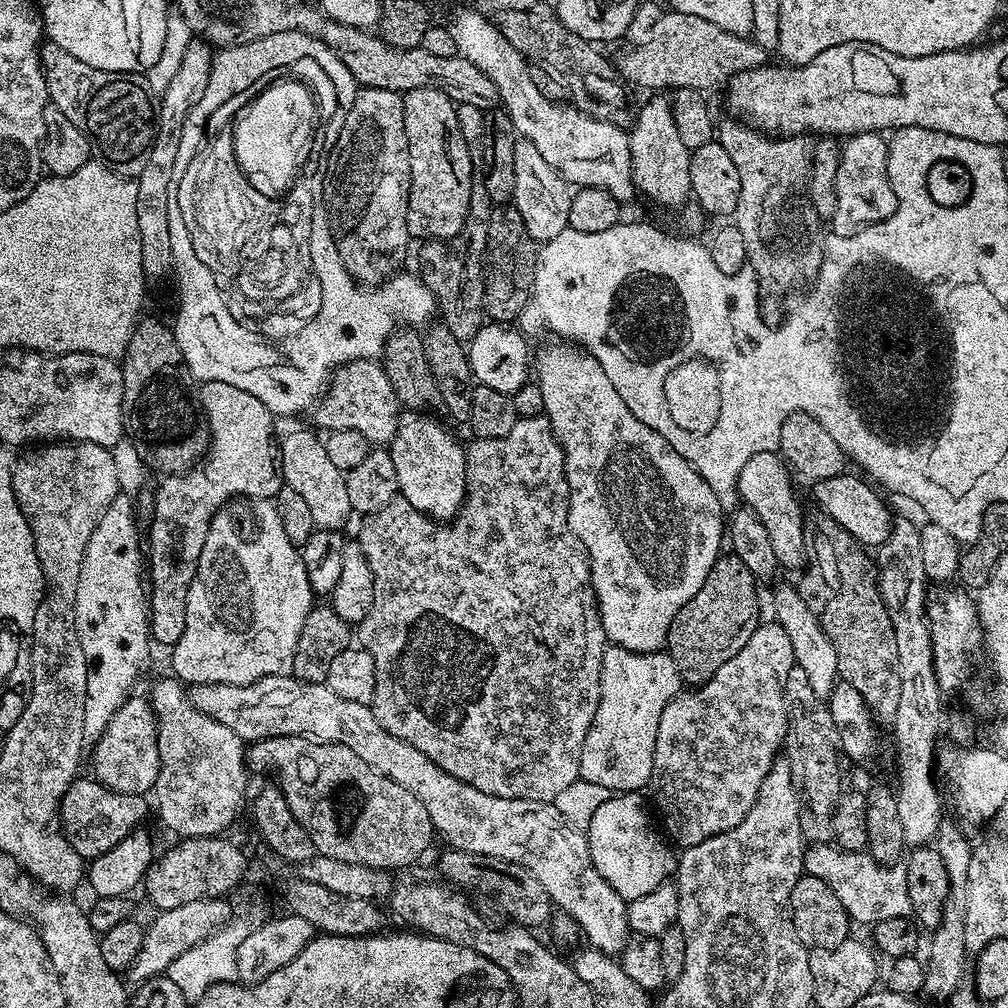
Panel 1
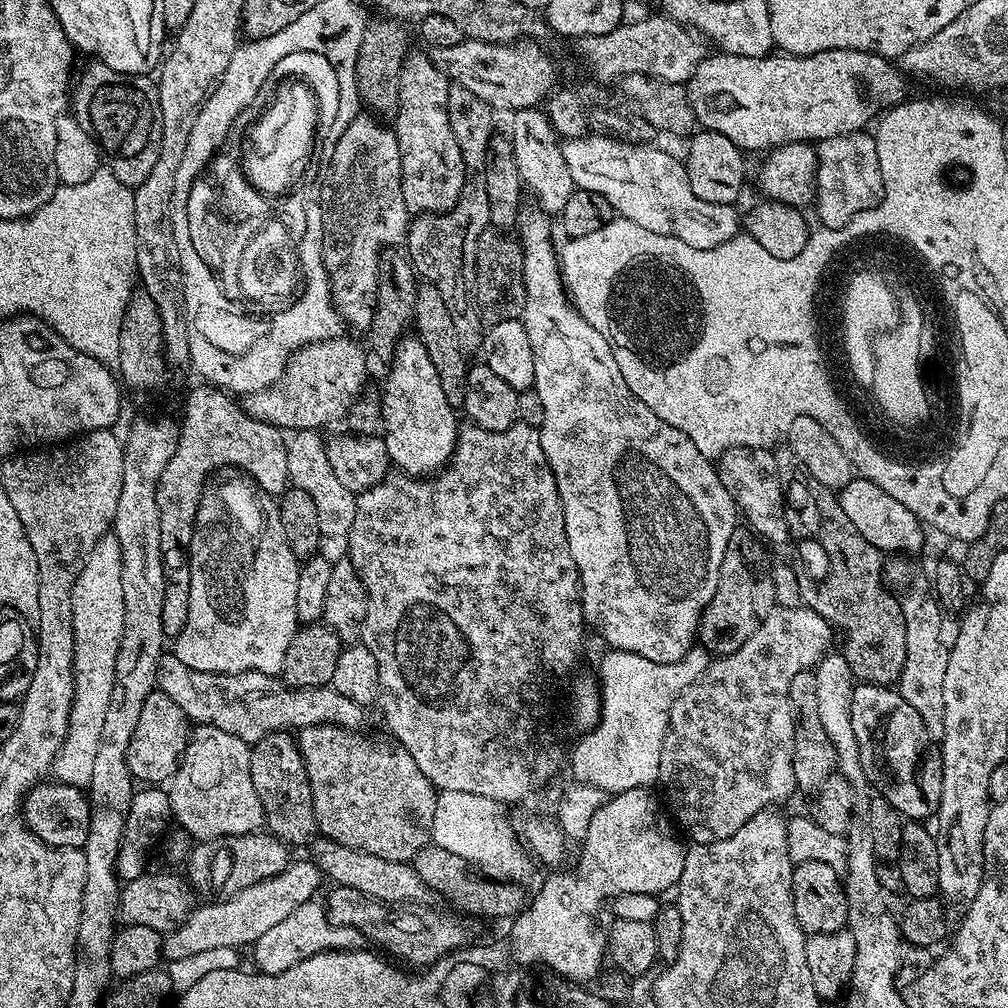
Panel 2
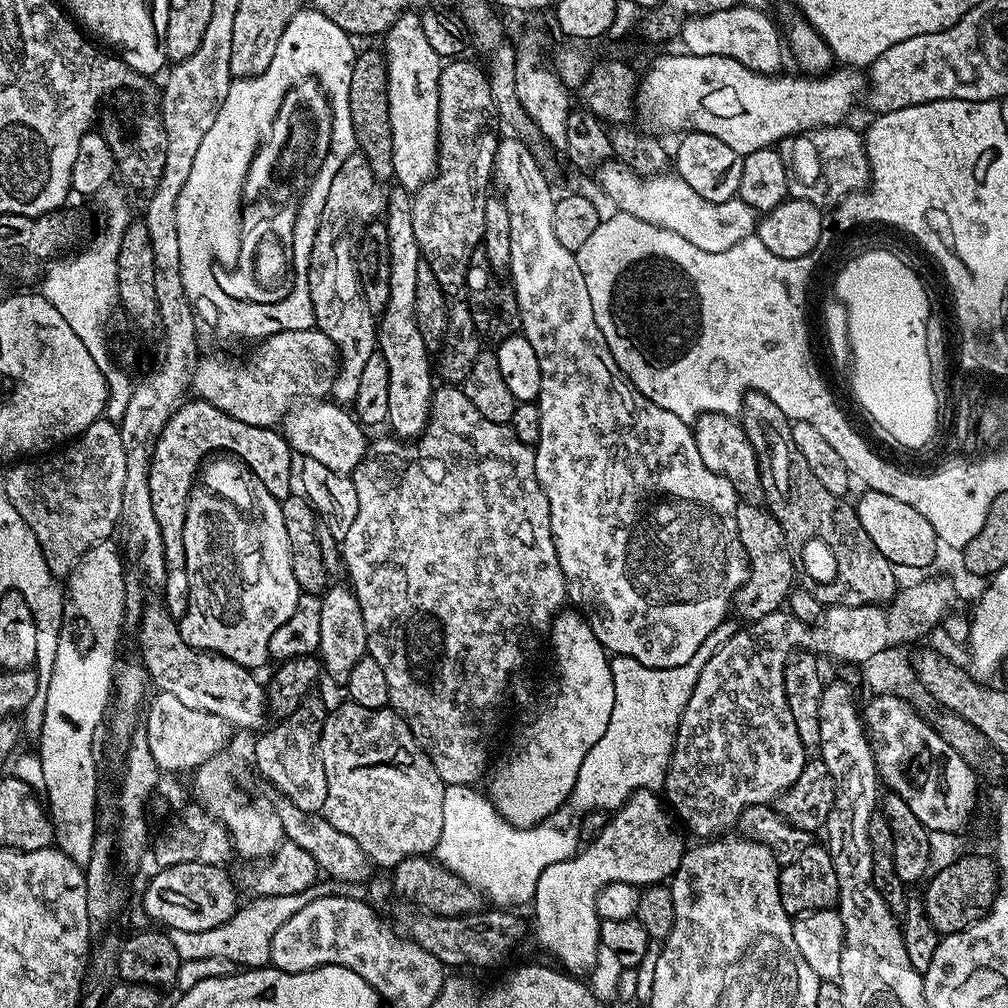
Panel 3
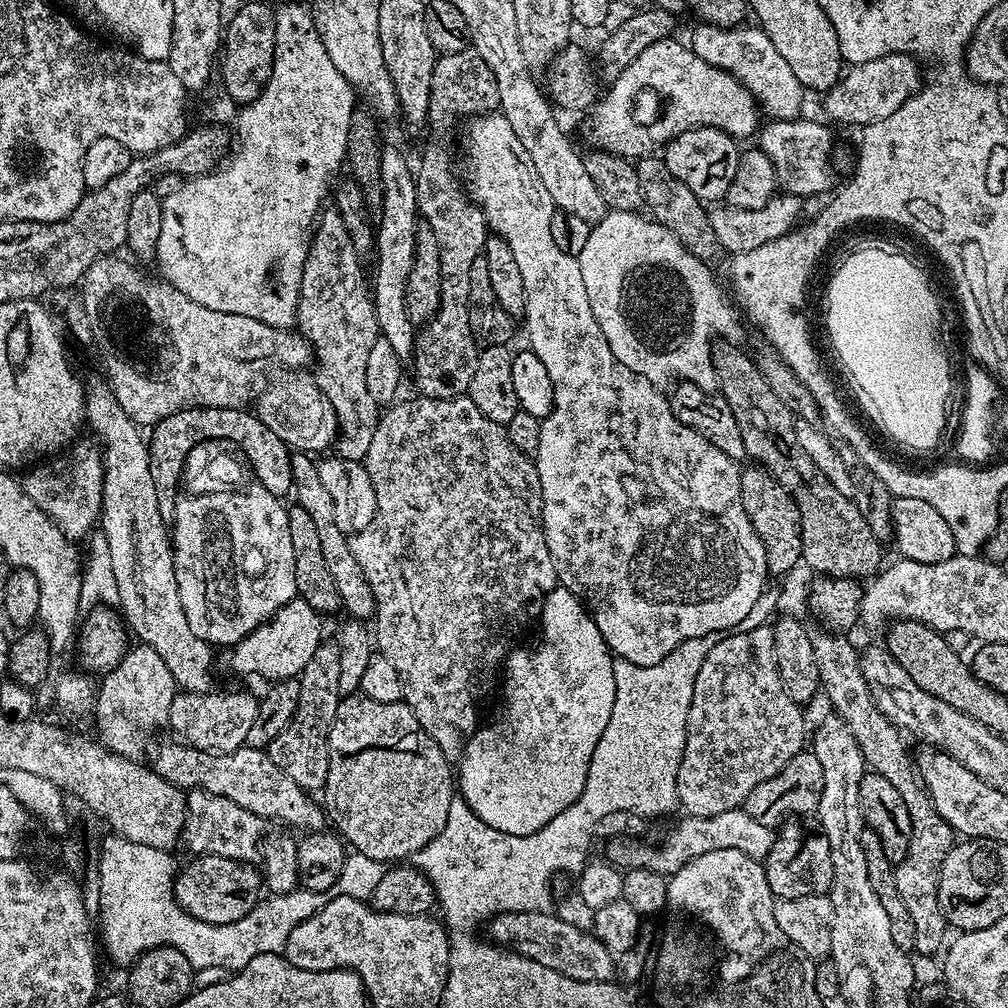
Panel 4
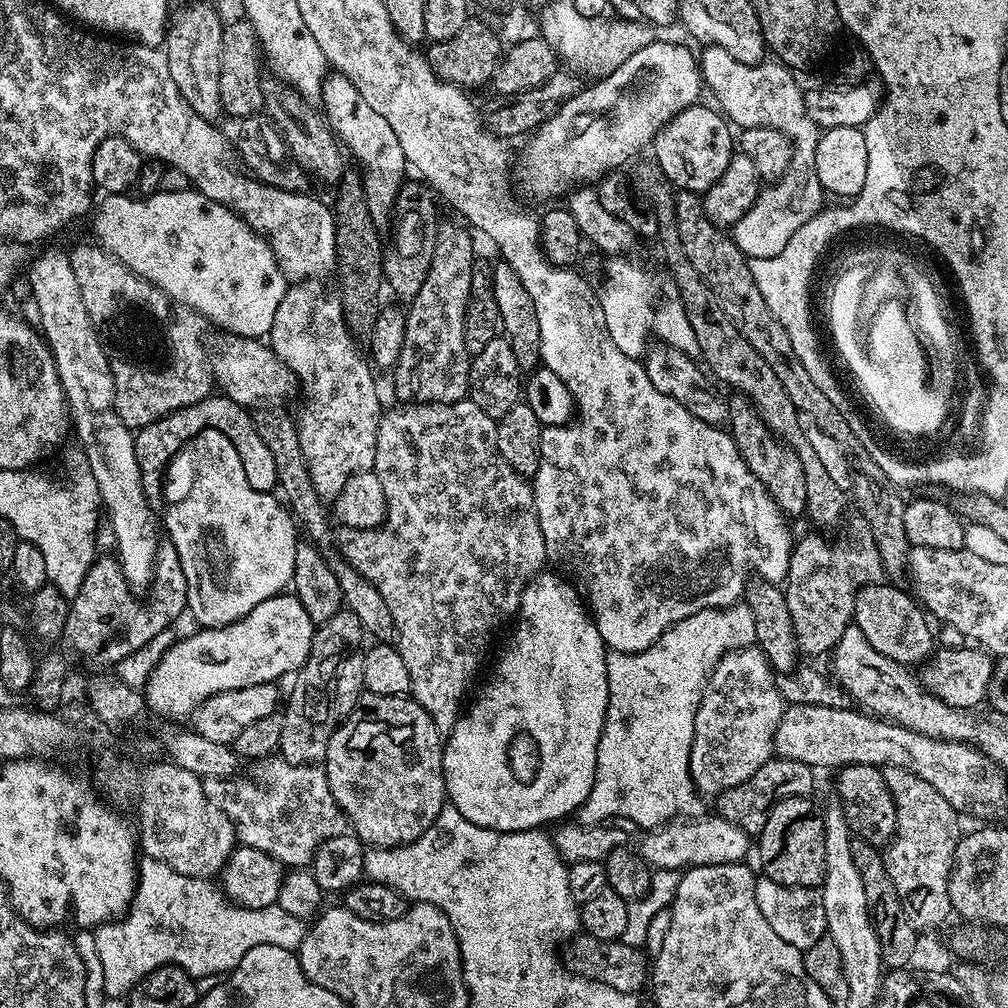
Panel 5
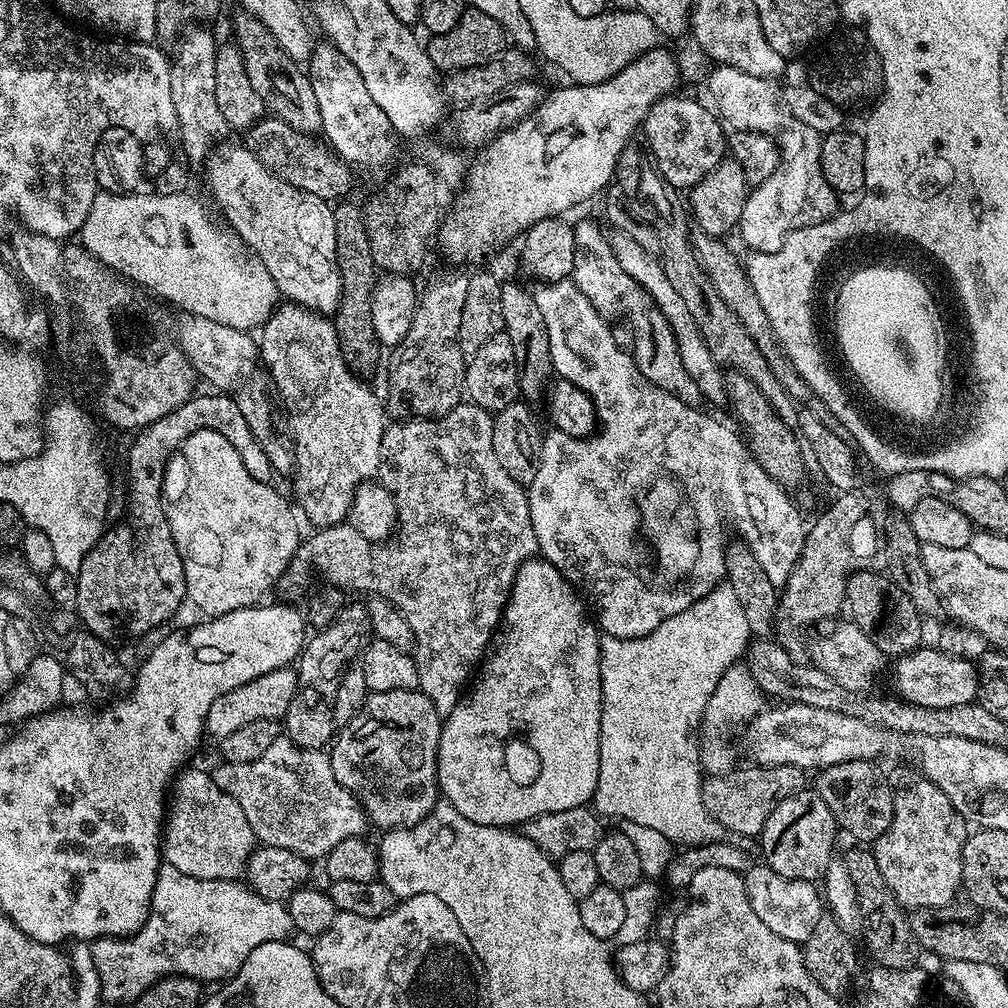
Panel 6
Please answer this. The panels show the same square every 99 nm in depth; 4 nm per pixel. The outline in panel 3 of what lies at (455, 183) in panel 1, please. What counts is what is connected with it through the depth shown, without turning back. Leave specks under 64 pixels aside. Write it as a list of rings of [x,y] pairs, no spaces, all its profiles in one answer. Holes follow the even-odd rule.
[[[403,12],[383,33],[382,51],[388,62],[388,101],[390,102],[390,134],[394,138],[392,151],[392,176],[399,187],[415,194],[424,184],[430,183],[440,166],[440,122],[438,118],[438,82],[442,57],[430,46],[426,33],[422,30],[420,12]]]

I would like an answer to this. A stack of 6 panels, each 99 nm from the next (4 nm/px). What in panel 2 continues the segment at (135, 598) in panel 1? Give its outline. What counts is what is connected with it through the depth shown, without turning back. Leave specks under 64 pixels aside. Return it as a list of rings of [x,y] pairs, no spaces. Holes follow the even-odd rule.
[[[114,535],[96,541],[94,550],[86,558],[72,591],[74,614],[74,702],[68,719],[68,733],[50,769],[59,783],[87,789],[90,774],[94,774],[94,761],[98,755],[98,742],[102,739],[102,725],[106,709],[110,707],[110,694],[116,681],[118,648],[122,638],[122,546]]]

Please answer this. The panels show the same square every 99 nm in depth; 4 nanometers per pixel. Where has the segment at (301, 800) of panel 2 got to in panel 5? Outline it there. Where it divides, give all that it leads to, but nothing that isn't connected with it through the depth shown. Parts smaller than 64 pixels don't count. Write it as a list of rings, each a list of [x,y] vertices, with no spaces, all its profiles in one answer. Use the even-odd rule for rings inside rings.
[[[347,610],[334,614],[325,624],[319,625],[313,631],[310,654],[300,671],[295,673],[291,681],[292,693],[289,696],[287,693],[286,703],[282,708],[284,725],[278,752],[290,763],[319,765],[323,761],[334,731],[331,695],[336,671],[341,660],[349,655],[359,645],[356,643],[362,638],[365,639],[365,636],[362,622],[358,622],[355,614]]]

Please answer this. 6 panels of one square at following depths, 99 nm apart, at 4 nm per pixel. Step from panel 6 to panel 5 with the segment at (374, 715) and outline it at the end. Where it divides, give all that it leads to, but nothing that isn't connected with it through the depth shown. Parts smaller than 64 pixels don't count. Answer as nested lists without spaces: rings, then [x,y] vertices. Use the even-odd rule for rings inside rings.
[[[365,695],[361,699],[358,707],[335,725],[332,737],[330,738],[330,746],[326,750],[322,761],[322,767],[327,772],[330,793],[333,795],[333,800],[341,811],[344,812],[351,831],[357,836],[361,844],[371,846],[373,849],[397,848],[403,844],[414,842],[419,836],[426,834],[426,830],[430,830],[430,826],[440,817],[440,811],[446,807],[442,733],[436,729],[434,722],[430,718],[430,714],[426,714],[424,707],[417,700],[413,700],[408,696]]]

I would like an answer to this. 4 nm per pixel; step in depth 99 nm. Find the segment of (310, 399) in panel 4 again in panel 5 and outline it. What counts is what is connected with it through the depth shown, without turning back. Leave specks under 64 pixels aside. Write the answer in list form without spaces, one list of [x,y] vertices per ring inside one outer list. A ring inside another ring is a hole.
[[[231,334],[223,338],[225,340],[220,344],[220,353],[217,356],[215,353],[214,363],[211,365],[215,387],[223,395],[253,409],[260,408],[263,404],[284,404],[288,396],[297,395],[295,374],[288,369],[286,362],[282,362],[282,358],[273,354],[267,343]]]

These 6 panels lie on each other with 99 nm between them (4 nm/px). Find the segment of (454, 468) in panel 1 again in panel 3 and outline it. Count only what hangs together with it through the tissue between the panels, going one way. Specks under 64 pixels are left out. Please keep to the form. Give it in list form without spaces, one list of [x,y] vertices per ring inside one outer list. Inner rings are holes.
[[[399,186],[393,187],[388,196],[388,210],[382,226],[390,238],[390,302],[386,304],[386,310],[379,313],[376,330],[378,354],[386,358],[390,370],[390,406],[386,424],[400,438],[415,438],[424,433],[428,415],[432,412],[434,391],[434,364],[428,361],[430,353],[414,314],[414,293],[418,290],[422,257],[414,238],[412,197],[413,193]]]

